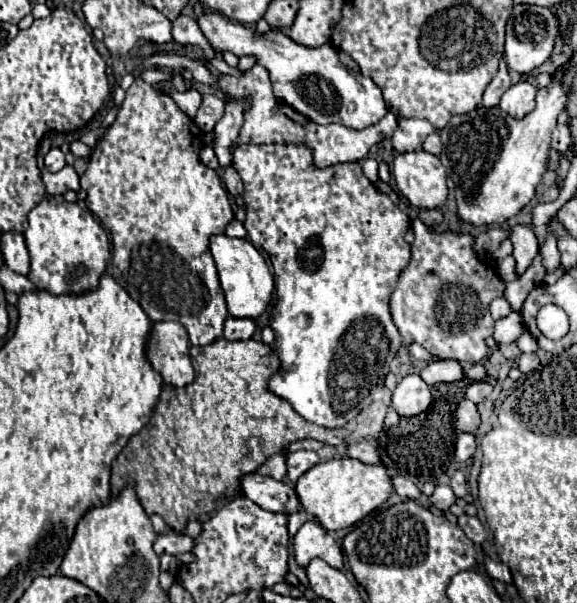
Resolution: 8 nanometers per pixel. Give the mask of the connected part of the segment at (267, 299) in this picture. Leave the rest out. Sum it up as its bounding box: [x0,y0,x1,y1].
[211,234,275,318]

